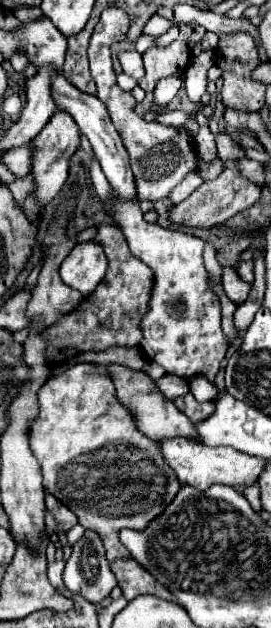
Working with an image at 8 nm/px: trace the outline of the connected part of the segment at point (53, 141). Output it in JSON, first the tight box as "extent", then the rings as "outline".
{"extent":[33,110,81,206],"outline":[[[57,110],[51,120],[47,122],[47,126],[37,134],[37,138],[33,140],[35,144],[35,154],[33,154],[33,174],[35,174],[35,182],[37,182],[37,198],[39,202],[43,202],[43,206],[47,202],[51,202],[57,192],[61,190],[61,186],[67,180],[67,170],[69,170],[69,158],[73,156],[73,152],[79,148],[81,144],[81,130],[77,126],[75,120],[71,120],[71,116],[63,110]]]}

